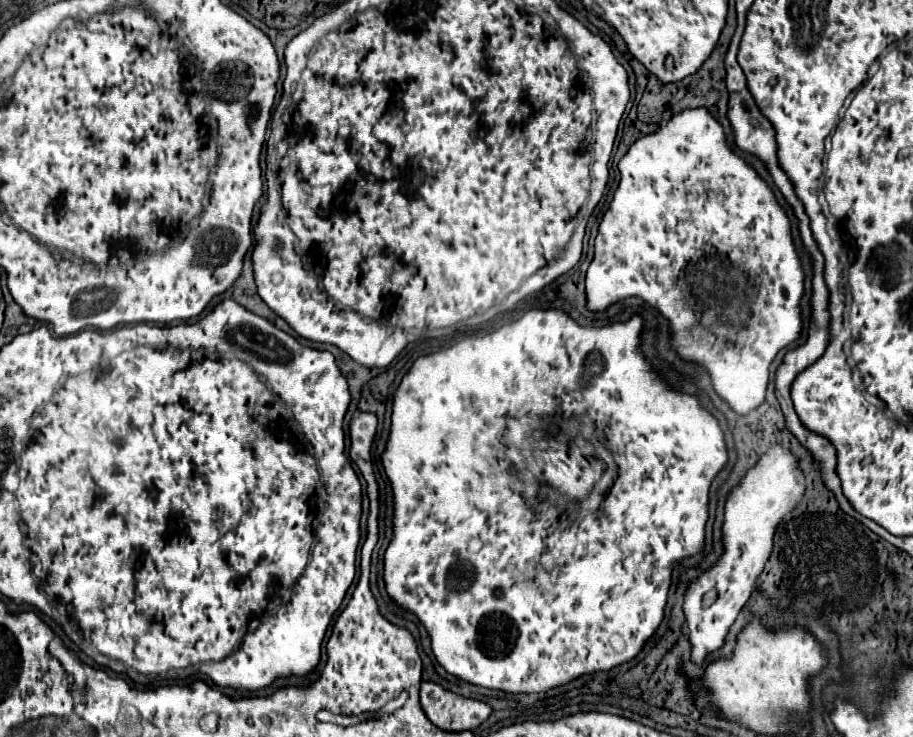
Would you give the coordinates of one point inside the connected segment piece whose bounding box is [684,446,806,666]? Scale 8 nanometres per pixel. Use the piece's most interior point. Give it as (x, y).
(753, 510)

